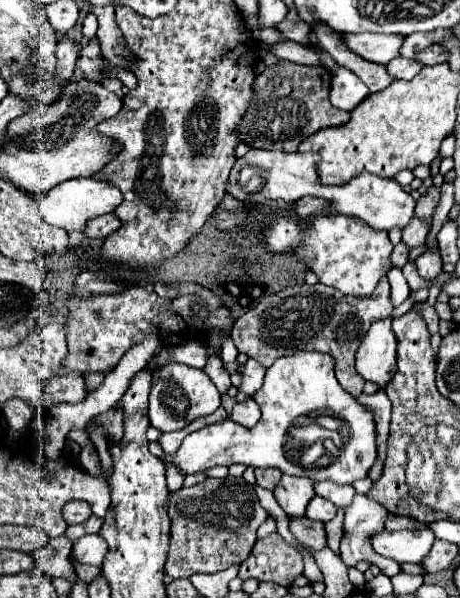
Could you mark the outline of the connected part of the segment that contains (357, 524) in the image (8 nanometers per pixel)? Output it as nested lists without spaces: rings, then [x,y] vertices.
[[[359,494],[345,508],[345,536],[341,540],[341,560],[349,568],[365,560],[369,564],[377,564],[379,570],[387,576],[395,576],[397,572],[401,572],[395,560],[387,560],[381,554],[373,552],[373,548],[369,548],[369,536],[373,536],[373,532],[381,532],[387,516],[389,514],[385,512],[385,508],[381,508],[381,504]]]

